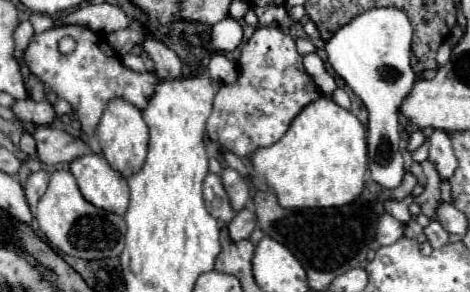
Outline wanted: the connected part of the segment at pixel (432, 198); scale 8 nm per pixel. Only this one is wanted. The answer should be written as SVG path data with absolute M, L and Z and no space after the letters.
M423 162L421 168L423 168L423 174L425 174L425 178L427 178L427 186L425 186L423 194L415 198L415 202L421 206L421 212L423 212L427 218L437 220L437 208L439 208L439 204L443 202L443 200L441 200L441 190L439 190L441 178L439 178L435 166L431 166L431 162Z

